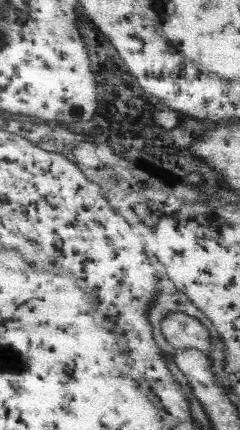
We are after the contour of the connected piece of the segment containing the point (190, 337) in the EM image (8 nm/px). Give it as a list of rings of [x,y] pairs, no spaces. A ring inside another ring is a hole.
[[[172,312],[170,316],[166,316],[162,322],[162,330],[168,342],[176,348],[198,348],[202,352],[208,352],[212,348],[208,328],[196,318],[182,312]]]

